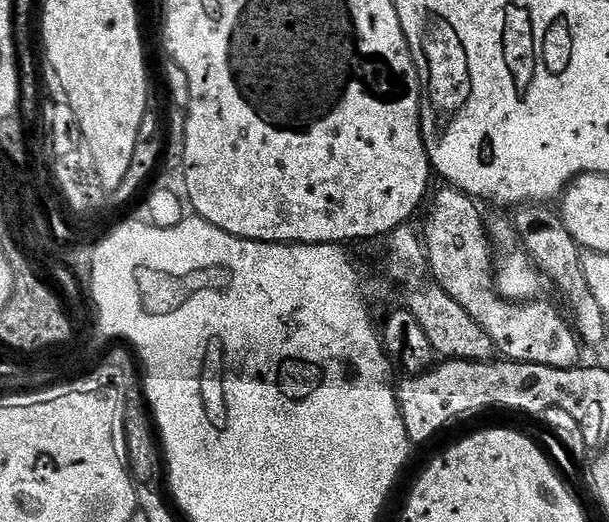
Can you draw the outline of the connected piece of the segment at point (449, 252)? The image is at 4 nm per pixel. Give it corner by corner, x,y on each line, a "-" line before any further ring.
447,186
438,191
434,198
431,197
430,203
432,206
428,214
428,220
426,222
426,240
424,236
424,246
426,249
426,259
428,258
430,262
430,268
428,268
429,273
435,279
435,281
445,290
445,293
448,294
458,305
461,306
466,313
469,314
472,319
480,325
486,333
490,336
491,340
494,341
495,349
501,354
507,361
511,362
526,362
534,363
536,365
546,365
550,367
555,367
557,369
570,370
572,368
577,368
581,365
582,359
580,359
580,350
582,350
582,344
577,336
577,333
574,332
573,327
569,324
569,321
566,321
562,318
561,314
548,302
528,302
526,304
516,304
514,300
504,299
497,291
486,283
482,273
487,272
488,265
493,263
493,247
490,238
488,237
488,231
483,222
481,207
477,204
477,201
468,194
461,192
458,188
454,186

